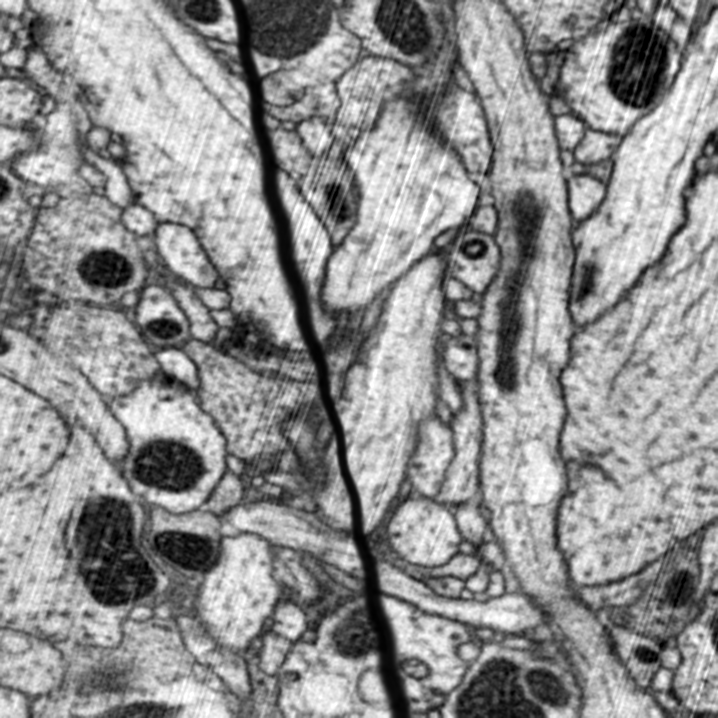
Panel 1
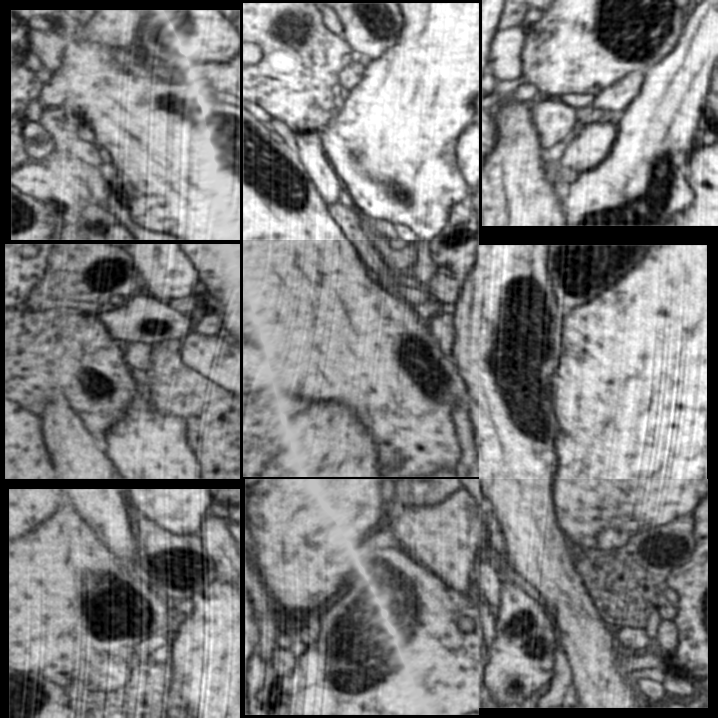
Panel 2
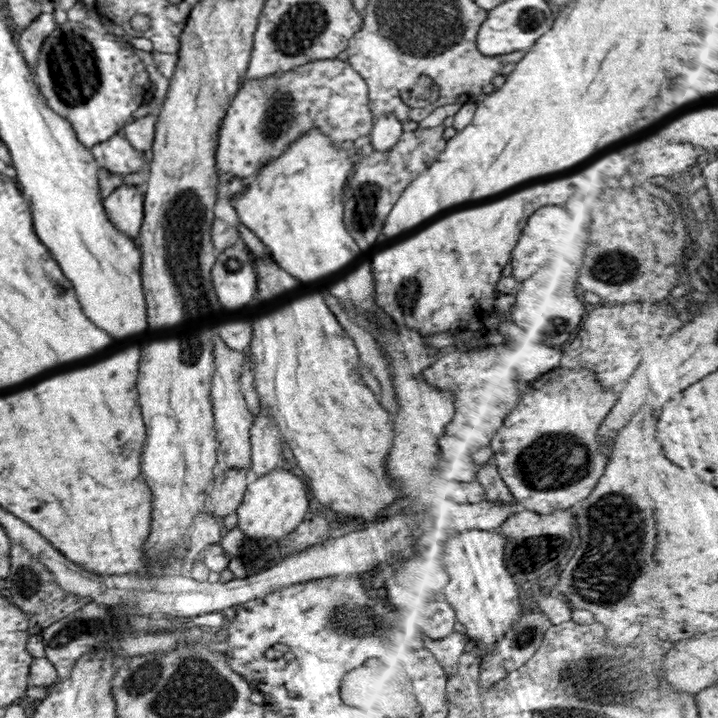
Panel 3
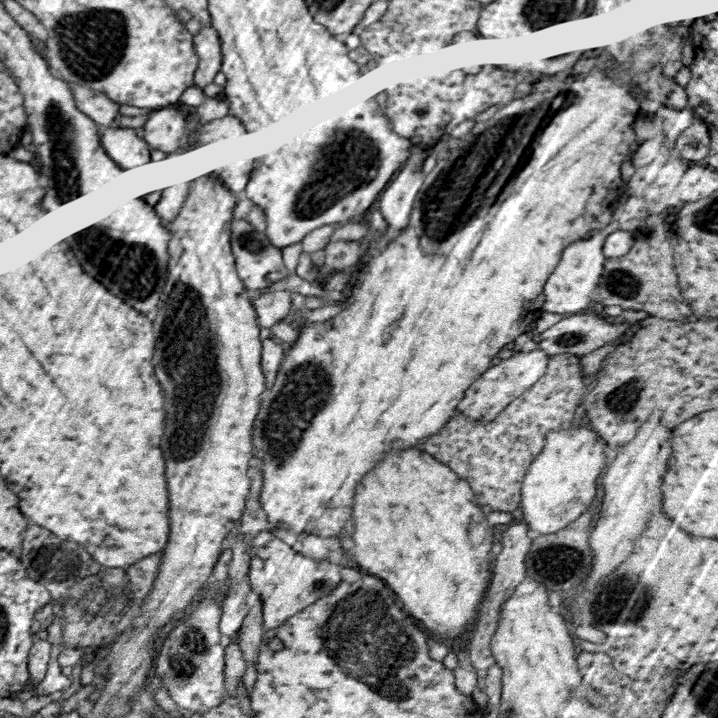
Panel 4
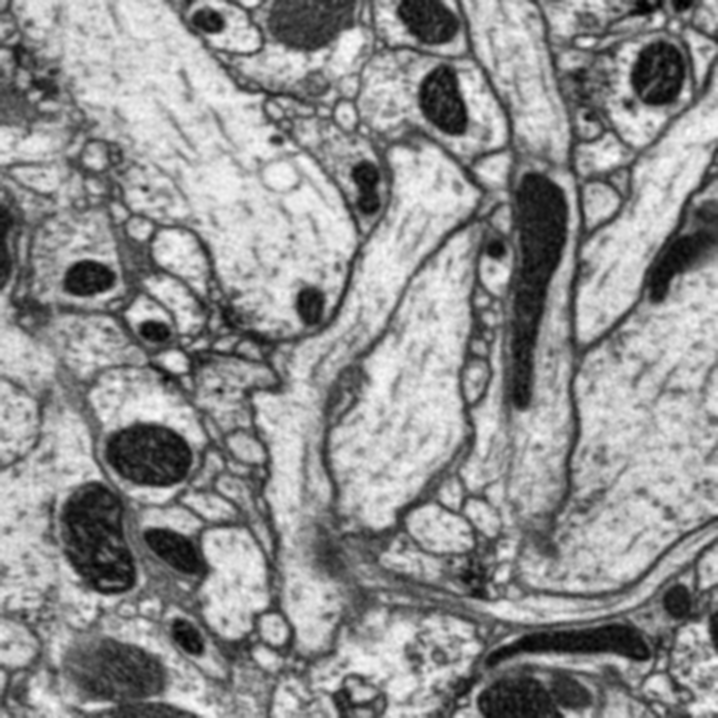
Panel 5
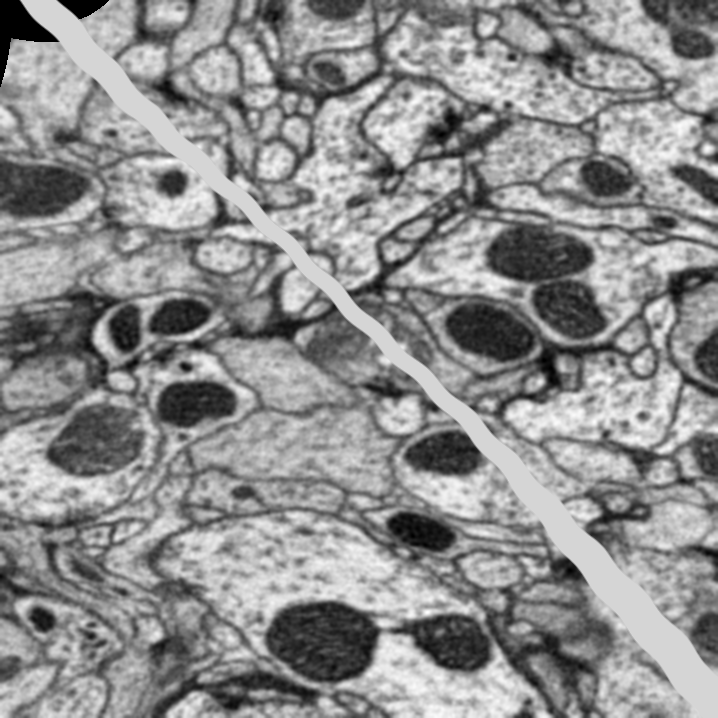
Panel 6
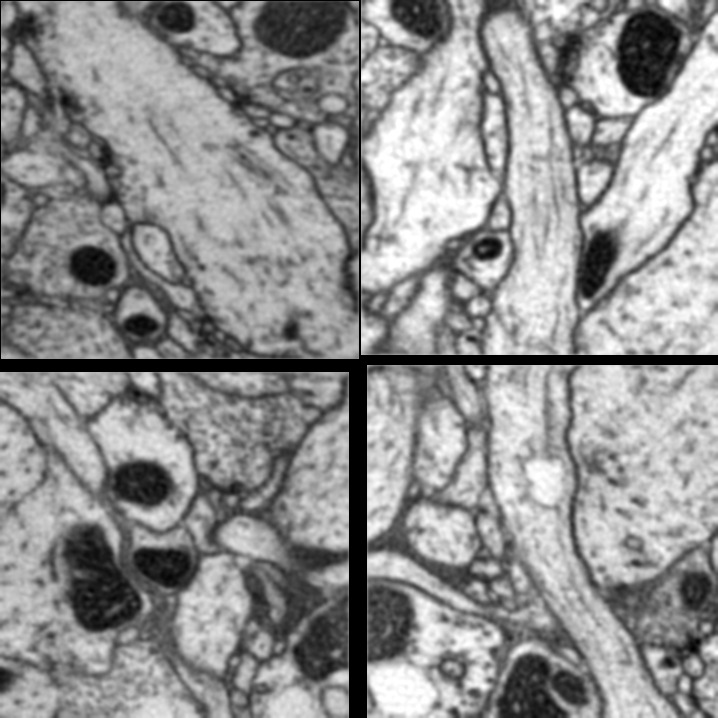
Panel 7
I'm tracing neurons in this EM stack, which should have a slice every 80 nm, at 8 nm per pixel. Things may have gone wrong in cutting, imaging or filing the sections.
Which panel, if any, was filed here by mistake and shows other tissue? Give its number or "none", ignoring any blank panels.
6

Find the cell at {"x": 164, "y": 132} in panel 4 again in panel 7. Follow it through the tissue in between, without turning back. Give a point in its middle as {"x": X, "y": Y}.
{"x": 581, "y": 119}

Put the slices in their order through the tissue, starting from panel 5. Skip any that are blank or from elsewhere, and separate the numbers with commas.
5, 3, 1, 7, 2, 4

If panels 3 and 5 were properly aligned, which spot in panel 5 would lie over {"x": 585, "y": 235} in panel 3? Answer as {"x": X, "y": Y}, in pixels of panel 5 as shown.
{"x": 117, "y": 247}

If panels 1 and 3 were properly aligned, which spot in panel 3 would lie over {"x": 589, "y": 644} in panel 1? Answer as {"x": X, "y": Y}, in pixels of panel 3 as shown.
{"x": 114, "y": 628}

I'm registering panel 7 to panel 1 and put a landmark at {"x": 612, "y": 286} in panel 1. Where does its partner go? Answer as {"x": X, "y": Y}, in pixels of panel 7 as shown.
{"x": 621, "y": 274}

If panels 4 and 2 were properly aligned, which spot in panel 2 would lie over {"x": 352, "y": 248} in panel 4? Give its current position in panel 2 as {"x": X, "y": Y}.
{"x": 365, "y": 232}

